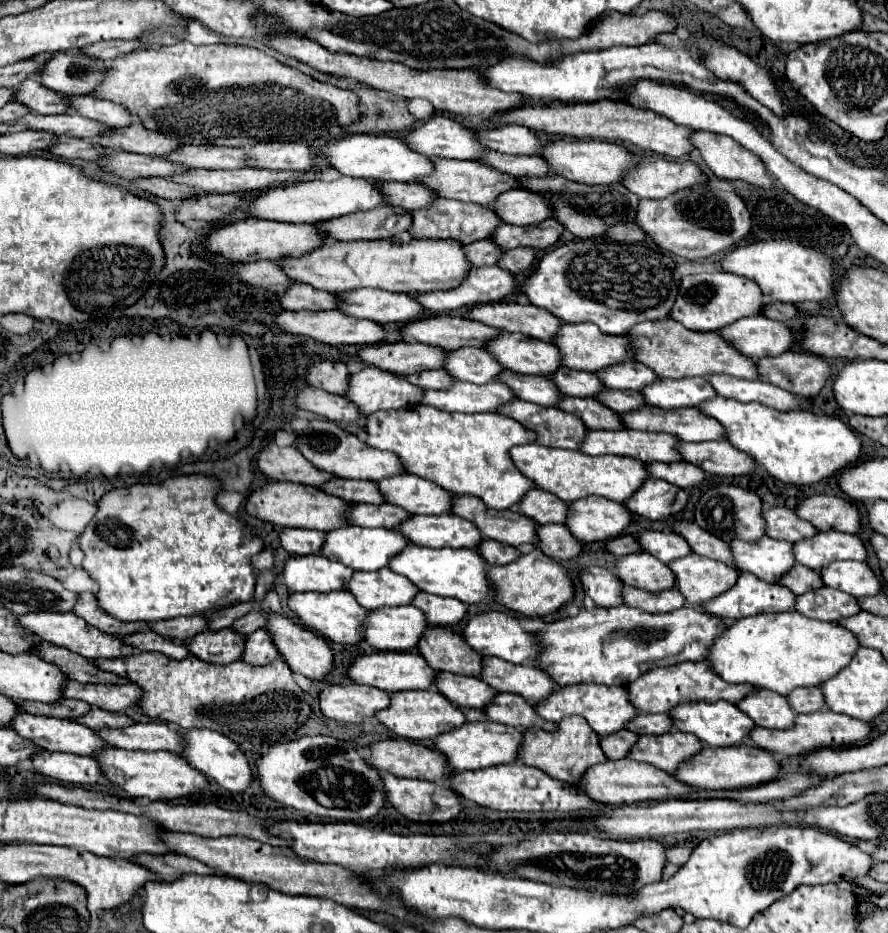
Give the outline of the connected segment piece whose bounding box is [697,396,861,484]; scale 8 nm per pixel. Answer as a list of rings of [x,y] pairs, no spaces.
[[[723,396],[705,400],[697,408],[701,414],[721,422],[731,446],[749,454],[757,466],[763,466],[771,476],[787,484],[815,484],[827,480],[859,460],[859,436],[833,416],[819,416],[811,410],[781,412],[759,402],[743,404]]]

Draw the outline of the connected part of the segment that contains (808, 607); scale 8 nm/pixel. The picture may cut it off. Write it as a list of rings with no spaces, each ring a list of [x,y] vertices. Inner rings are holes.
[[[817,588],[795,596],[795,612],[813,618],[813,620],[827,620],[837,622],[841,618],[849,618],[861,612],[857,598],[847,596],[835,588]]]

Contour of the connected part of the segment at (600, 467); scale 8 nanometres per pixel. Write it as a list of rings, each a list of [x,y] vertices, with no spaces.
[[[535,442],[523,444],[523,446],[513,446],[509,450],[509,456],[517,470],[527,476],[535,486],[539,486],[545,492],[555,494],[563,502],[579,500],[583,496],[603,496],[607,500],[623,502],[647,474],[643,472],[643,462],[631,460],[631,458],[621,458],[621,456],[587,456],[579,450],[559,450],[559,448],[543,448]]]

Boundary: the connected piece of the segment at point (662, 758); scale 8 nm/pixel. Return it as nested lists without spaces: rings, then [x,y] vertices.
[[[665,732],[661,736],[639,736],[639,740],[629,750],[627,758],[651,764],[665,772],[675,772],[675,764],[683,760],[683,756],[691,756],[691,752],[699,752],[701,744],[695,736],[687,736],[683,732]]]

